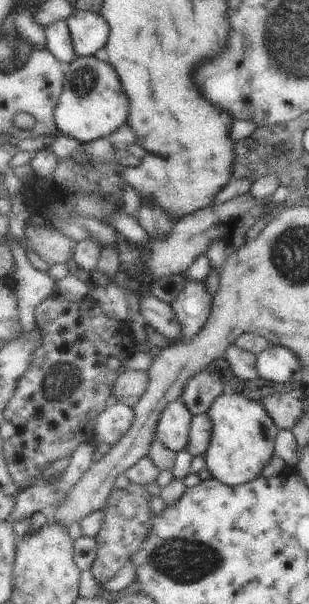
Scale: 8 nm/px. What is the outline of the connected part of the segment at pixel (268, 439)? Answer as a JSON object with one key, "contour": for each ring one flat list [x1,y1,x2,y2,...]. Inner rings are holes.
{"contour":[[226,392,209,411,215,430,207,453,208,468,215,478,232,487,238,487,263,475,274,459,281,428,269,414,263,402,249,400,242,393]]}

